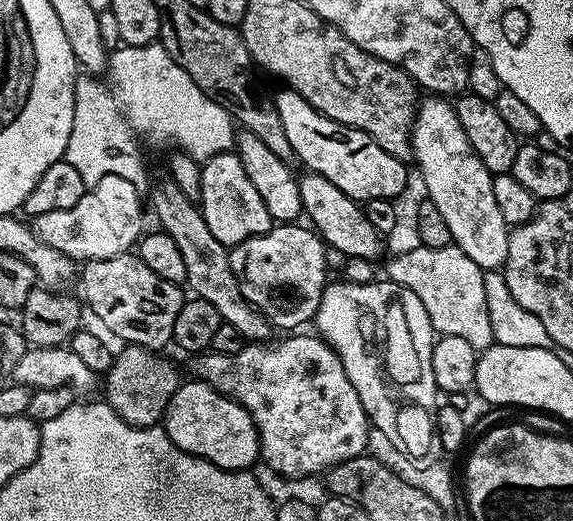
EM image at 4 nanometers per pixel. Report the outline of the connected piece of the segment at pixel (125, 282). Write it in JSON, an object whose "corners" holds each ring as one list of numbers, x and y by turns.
{"corners":[[131,252,118,255,114,259,98,259,97,261,83,262,78,273,78,285,84,288,82,301,85,306,113,333,116,337,121,337,121,342,130,345,140,345,144,349,153,351,163,350,164,344,172,341,174,331,174,319,178,319,178,311,182,311,186,300,186,293,183,288,166,279,158,279,146,263,142,263,139,256]]}

